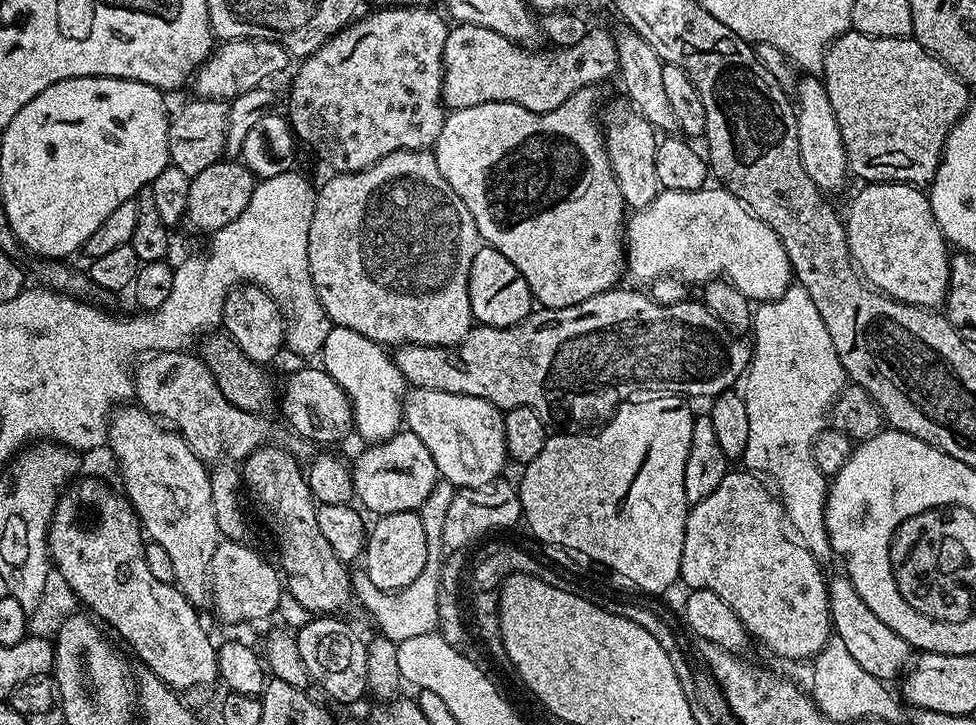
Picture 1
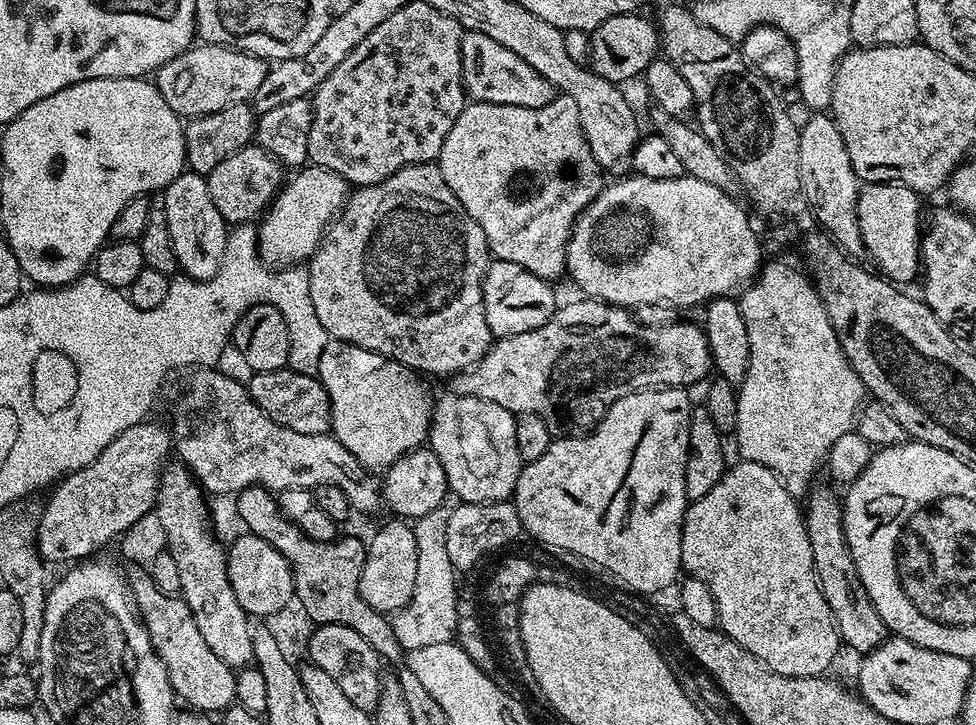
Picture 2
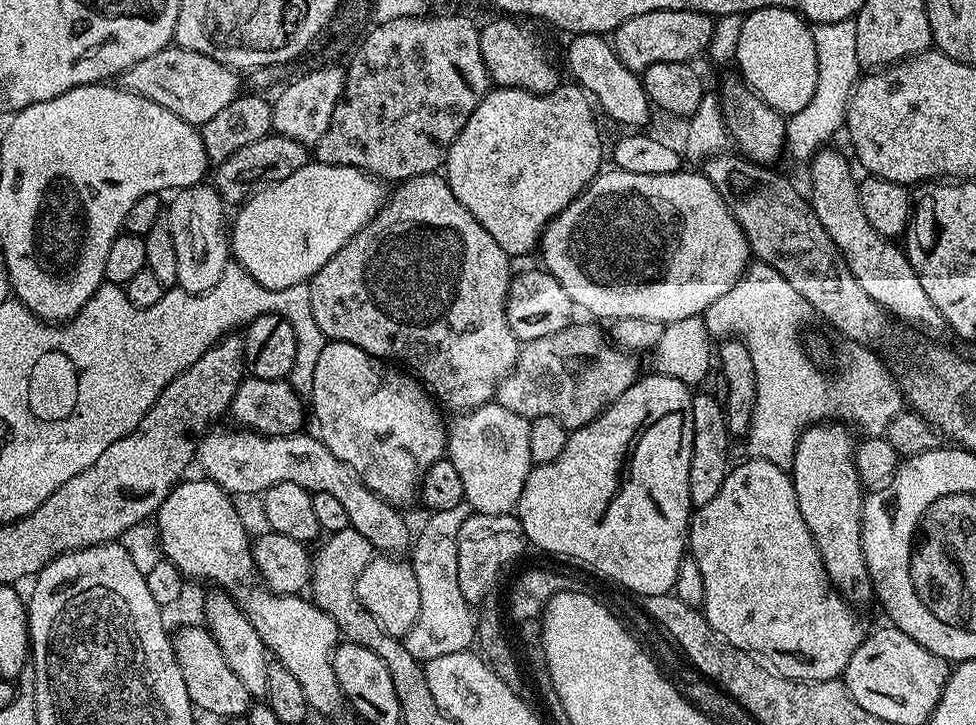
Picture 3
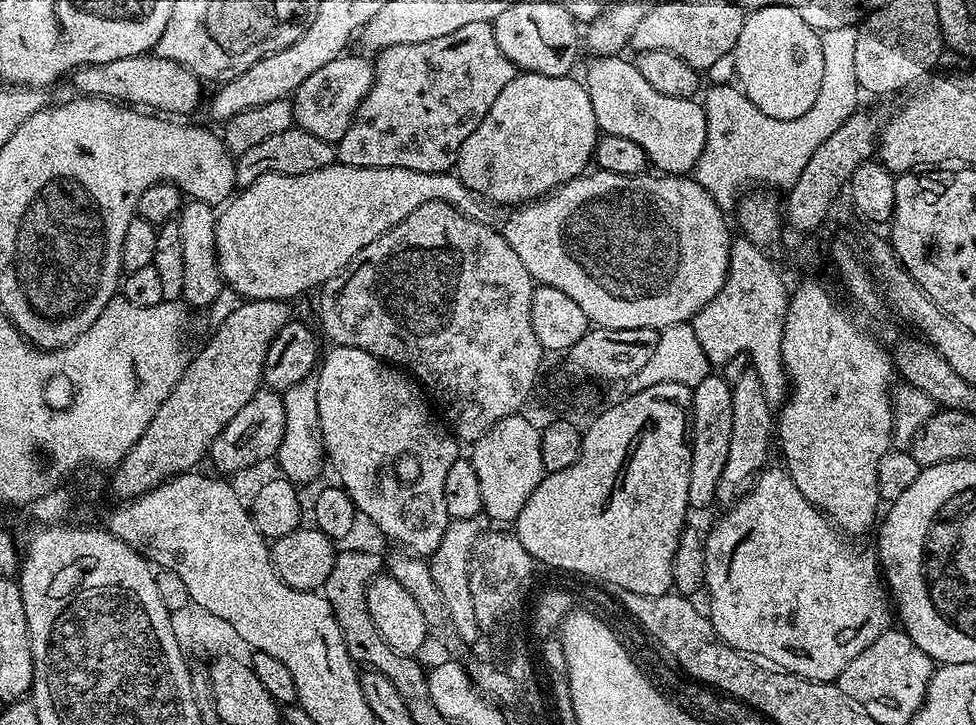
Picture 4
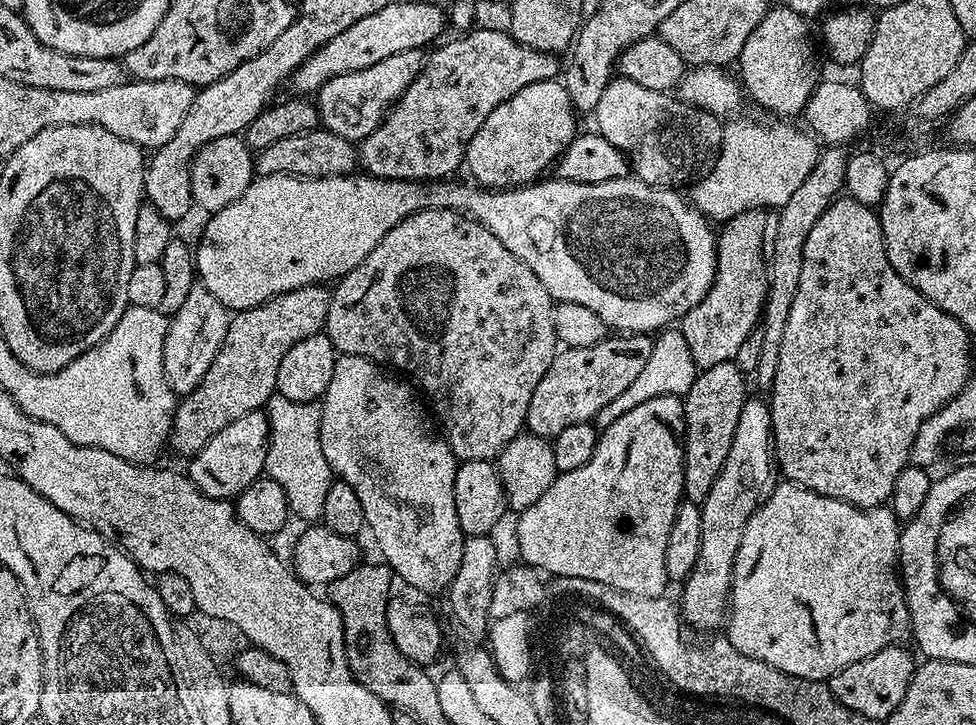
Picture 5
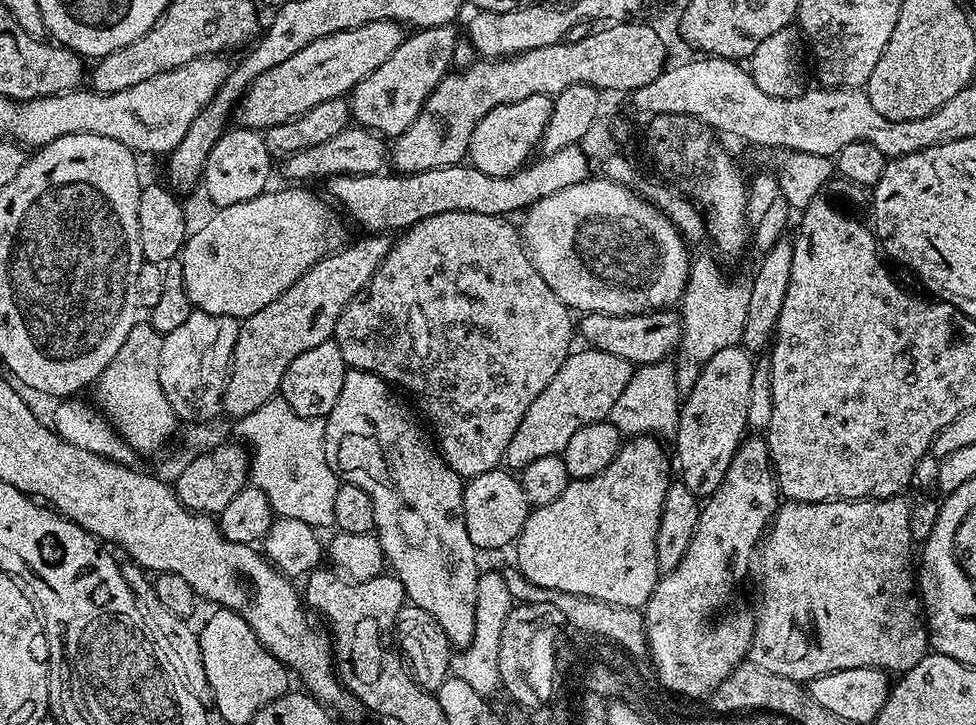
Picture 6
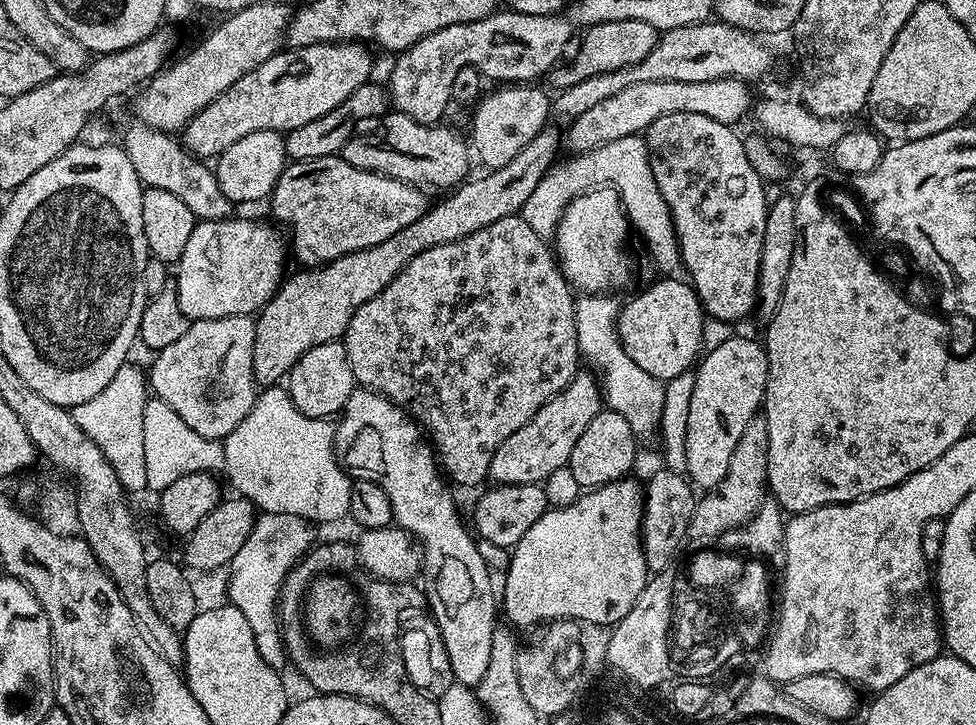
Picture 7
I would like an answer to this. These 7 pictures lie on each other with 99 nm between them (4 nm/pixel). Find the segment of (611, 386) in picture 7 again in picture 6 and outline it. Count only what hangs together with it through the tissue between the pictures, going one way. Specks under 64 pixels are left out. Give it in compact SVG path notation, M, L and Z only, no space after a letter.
M671 363L642 364L633 371L622 398L614 402L610 422L628 438L649 435L657 438L675 437L680 421L682 390L676 381L676 370Z

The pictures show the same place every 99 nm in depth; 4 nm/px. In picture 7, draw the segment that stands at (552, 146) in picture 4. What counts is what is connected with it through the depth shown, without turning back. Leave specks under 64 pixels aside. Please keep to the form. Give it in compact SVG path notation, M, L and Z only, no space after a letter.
M524 82L515 86L500 86L493 96L485 95L475 105L477 108L472 116L470 144L474 149L475 159L477 156L485 164L485 169L506 166L506 162L510 162L510 158L514 158L514 154L518 154L522 146L526 146L526 142L530 142L530 138L538 135L549 123L549 93L546 94L536 87L540 86L529 86Z

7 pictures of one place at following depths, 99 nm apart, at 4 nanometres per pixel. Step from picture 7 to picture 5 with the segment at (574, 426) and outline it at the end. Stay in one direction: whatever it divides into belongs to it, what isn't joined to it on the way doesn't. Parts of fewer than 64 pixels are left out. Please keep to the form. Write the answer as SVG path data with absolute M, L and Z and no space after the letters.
M609 334L605 336L602 342L598 342L594 346L564 348L557 351L554 362L550 362L550 370L546 370L546 374L542 374L542 382L538 382L538 386L534 386L534 398L530 398L530 406L528 407L527 431L534 436L554 438L558 434L562 434L562 430L566 430L566 426L578 426L579 424L595 421L603 413L604 408L610 406L610 402L614 402L614 398L618 398L618 394L622 394L622 390L626 390L626 386L630 386L630 382L634 382L634 378L638 378L638 374L642 374L642 369L646 367L646 362L650 362L653 343L653 337L648 334Z

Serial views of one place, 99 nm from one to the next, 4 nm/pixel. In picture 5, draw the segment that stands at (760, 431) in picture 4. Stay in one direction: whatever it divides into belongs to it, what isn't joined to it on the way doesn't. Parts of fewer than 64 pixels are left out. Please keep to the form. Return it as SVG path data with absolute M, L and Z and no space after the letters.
M767 399L744 401L742 415L738 418L738 427L734 429L734 442L730 442L730 454L726 454L726 462L714 482L710 486L710 494L706 494L700 505L702 514L702 546L698 550L698 562L694 562L694 570L683 581L684 597L678 600L682 609L682 619L689 629L697 628L697 633L712 634L723 629L728 611L728 595L732 589L732 567L738 554L738 546L742 542L742 530L746 530L746 522L763 504L774 487L774 445L772 443L772 410Z

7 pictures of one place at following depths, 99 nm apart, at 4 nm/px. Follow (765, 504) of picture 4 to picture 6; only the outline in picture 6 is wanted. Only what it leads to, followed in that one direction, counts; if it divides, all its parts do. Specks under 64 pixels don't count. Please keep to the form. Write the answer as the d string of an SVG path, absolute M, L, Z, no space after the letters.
M903 495L888 496L884 500L819 500L818 502L784 502L777 507L770 527L758 548L758 560L764 563L764 597L760 600L760 616L755 617L756 629L752 634L752 645L747 659L751 663L770 670L770 674L782 674L791 680L807 682L834 670L855 668L882 668L889 674L910 671L924 656L929 655L928 626L922 615L918 595L918 580L914 575L914 541L910 534L910 504Z

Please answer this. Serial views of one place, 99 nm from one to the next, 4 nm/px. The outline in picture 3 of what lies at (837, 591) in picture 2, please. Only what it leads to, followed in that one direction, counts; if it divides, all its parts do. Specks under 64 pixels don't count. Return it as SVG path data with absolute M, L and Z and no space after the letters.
M844 422L813 424L804 429L794 450L790 475L802 522L814 538L814 546L826 566L830 582L848 604L873 603L874 589L862 554L862 510L865 489L856 469L856 445Z

